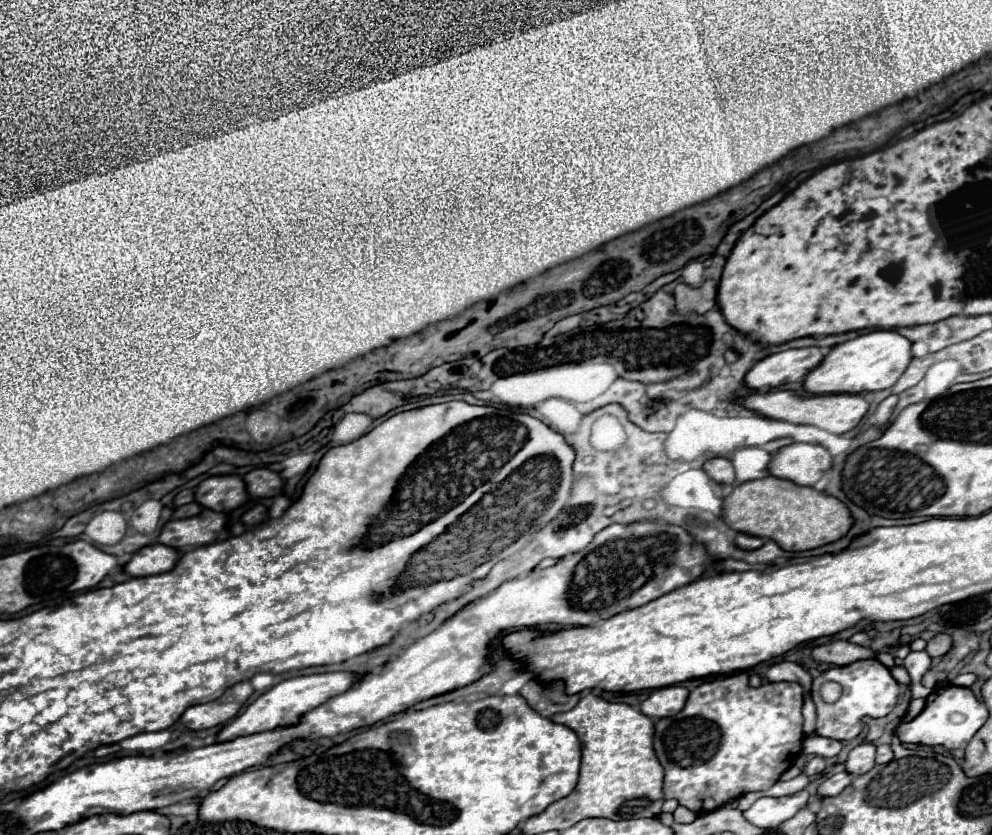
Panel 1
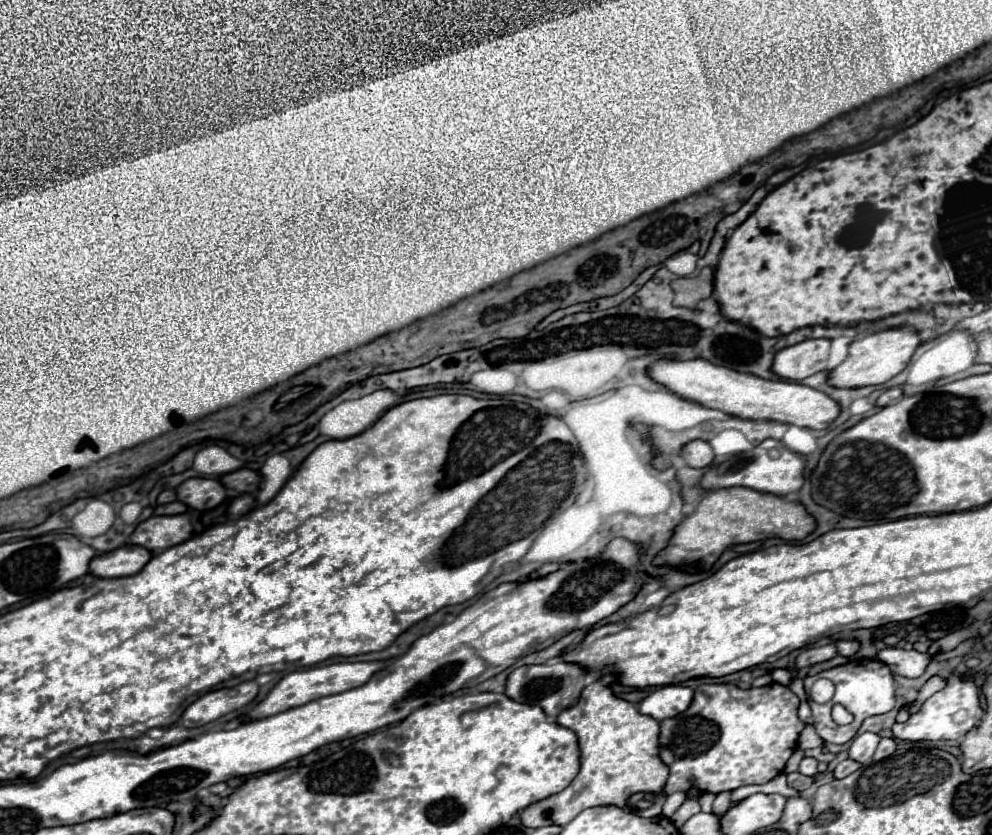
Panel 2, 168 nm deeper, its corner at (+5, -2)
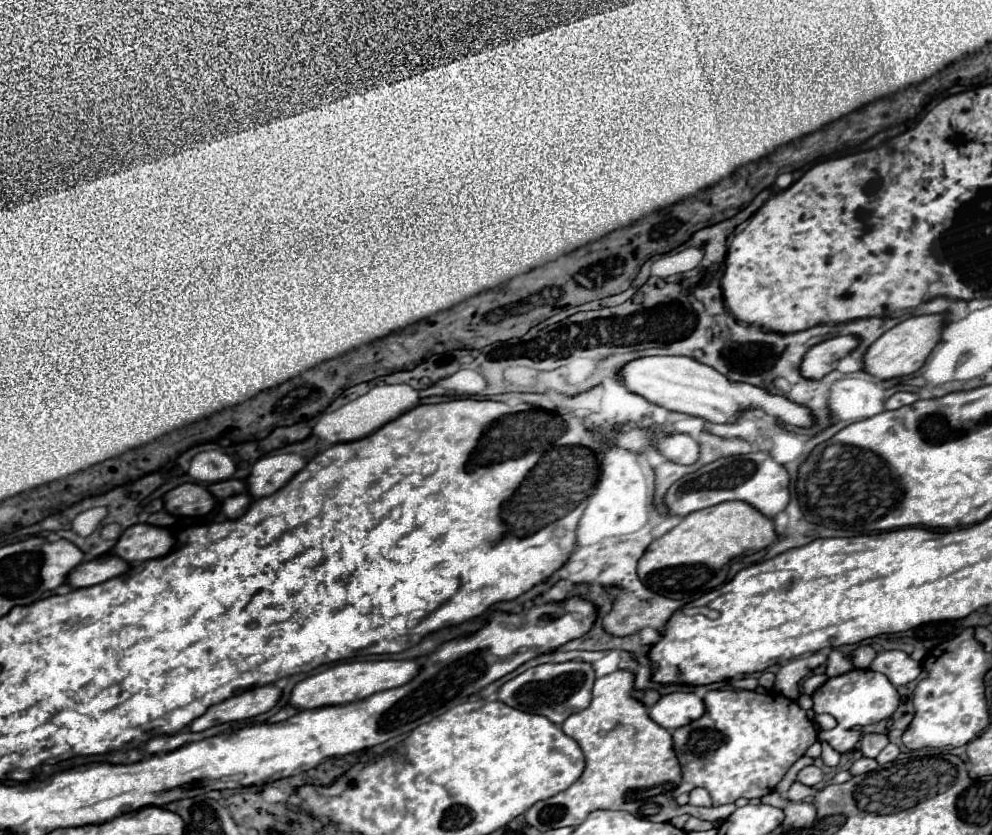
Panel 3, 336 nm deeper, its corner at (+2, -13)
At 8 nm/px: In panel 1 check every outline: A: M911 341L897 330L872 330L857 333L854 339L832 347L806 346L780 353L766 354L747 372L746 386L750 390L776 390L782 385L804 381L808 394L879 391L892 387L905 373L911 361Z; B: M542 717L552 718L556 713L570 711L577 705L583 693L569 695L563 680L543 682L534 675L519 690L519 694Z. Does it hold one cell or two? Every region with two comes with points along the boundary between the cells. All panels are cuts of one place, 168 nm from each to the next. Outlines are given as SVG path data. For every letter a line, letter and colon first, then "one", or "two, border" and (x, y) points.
A: two, border (827, 349), (821, 363), (813, 368), (804, 377), (804, 380)
B: one

